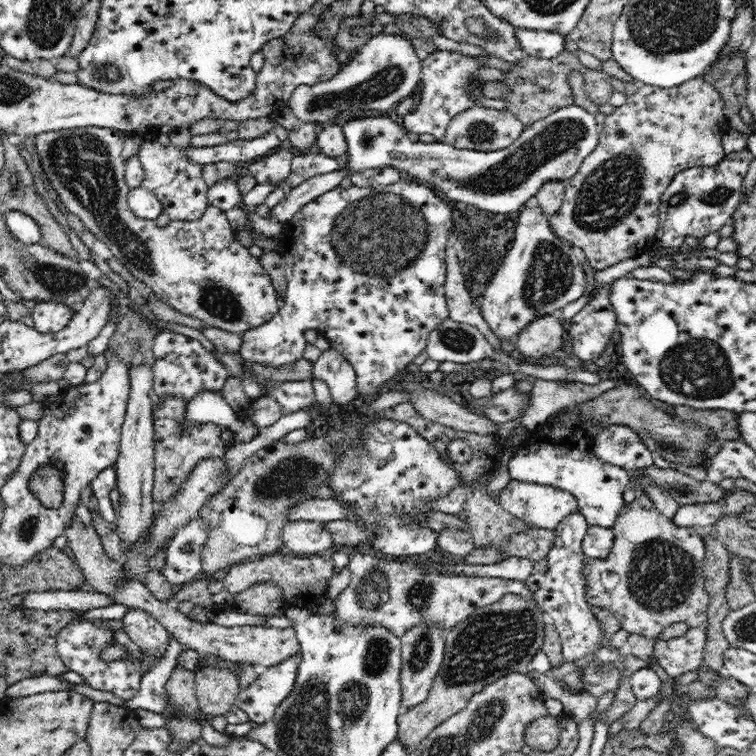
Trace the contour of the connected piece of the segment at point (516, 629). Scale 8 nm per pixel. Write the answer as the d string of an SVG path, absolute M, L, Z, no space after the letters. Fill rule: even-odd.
M506 594L505 598L493 602L488 606L476 609L468 618L446 631L446 647L442 667L438 670L438 676L430 689L429 695L423 703L402 711L398 716L398 741L408 749L408 752L416 750L423 738L430 734L441 722L450 718L456 712L464 710L473 694L480 692L484 686L496 682L506 674L528 674L532 658L540 652L544 640L544 625L547 618L536 603L525 600L524 597L514 594Z

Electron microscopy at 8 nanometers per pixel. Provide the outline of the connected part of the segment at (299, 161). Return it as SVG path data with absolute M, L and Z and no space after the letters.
M318 150L316 152L297 153L293 155L288 182L282 183L281 188L287 191L314 176L336 172L336 170L342 170L342 168L344 168L342 162L334 157L322 154Z

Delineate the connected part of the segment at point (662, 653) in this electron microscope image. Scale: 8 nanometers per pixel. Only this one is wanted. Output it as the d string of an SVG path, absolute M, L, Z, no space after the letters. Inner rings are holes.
M639 493L631 503L622 508L612 530L615 537L612 553L606 559L589 558L585 563L583 574L587 581L586 601L592 608L606 608L614 613L621 628L626 632L654 640L653 656L668 676L682 676L686 672L696 670L703 664L708 632L706 610L710 604L703 576L706 559L705 530L676 526L656 509L645 493ZM674 622L686 622L686 633L673 639L659 640L664 629Z

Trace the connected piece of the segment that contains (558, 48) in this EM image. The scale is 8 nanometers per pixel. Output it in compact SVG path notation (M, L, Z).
M527 29L516 30L516 39L524 53L542 59L555 58L563 52L566 43L566 37L556 33Z

